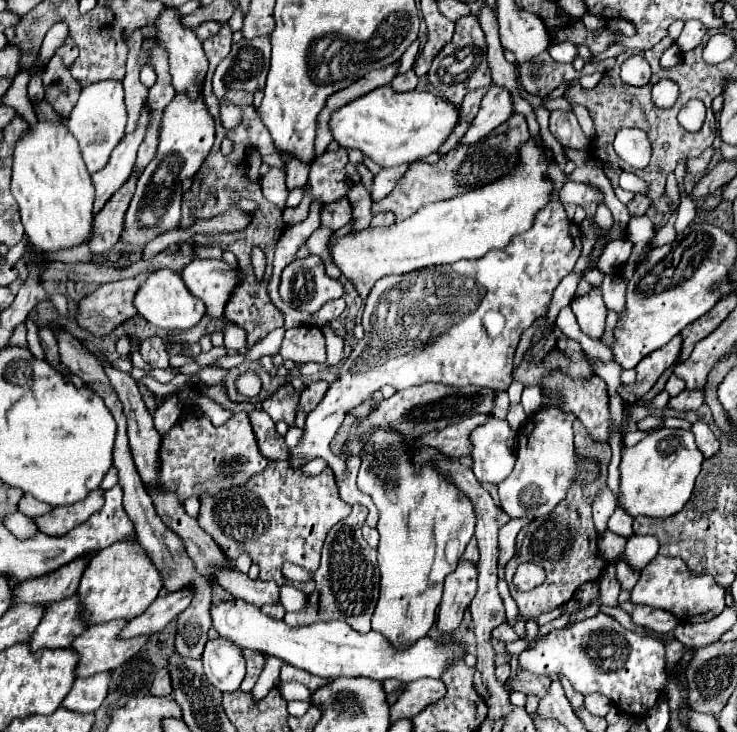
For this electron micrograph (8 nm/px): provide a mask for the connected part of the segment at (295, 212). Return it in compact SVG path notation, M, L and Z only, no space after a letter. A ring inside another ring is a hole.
M304 188L303 199L296 208L286 208L283 211L283 219L286 225L294 225L306 219L311 205L311 192Z

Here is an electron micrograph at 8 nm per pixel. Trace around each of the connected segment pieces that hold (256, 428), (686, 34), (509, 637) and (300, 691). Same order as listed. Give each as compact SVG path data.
M251 411L249 413L251 419L251 427L259 445L261 455L265 455L267 459L287 459L287 445L283 441L283 437L277 433L273 419L269 417L269 413L265 411Z
M687 21L681 35L679 35L679 39L675 43L677 43L677 47L681 51L691 51L703 41L705 33L707 33L707 27L703 27L701 21Z
M503 623L503 625L499 625L499 627L493 631L493 639L503 641L503 643L511 643L511 641L517 641L519 637L515 635L513 627L509 627L509 623Z
M280 683L278 689L282 697L287 701L300 700L311 703L312 693L301 683Z

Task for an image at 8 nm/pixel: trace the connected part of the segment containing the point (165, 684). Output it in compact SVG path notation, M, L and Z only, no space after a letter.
M167 669L163 671L157 671L155 673L155 679L153 679L153 685L149 689L149 695L155 695L155 697L169 697L171 695L171 683L169 683L169 675L167 675Z

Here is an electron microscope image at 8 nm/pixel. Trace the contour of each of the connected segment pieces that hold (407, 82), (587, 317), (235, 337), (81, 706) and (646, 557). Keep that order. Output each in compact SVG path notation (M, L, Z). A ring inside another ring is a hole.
M411 69L411 71L407 71L407 73L403 73L403 75L397 75L395 79L393 79L393 83L391 83L391 87L395 89L395 91L411 91L411 89L415 89L417 87L417 75L415 75L415 71Z
M595 287L589 295L575 297L571 301L571 309L577 317L581 331L593 339L601 339L605 329L605 317L607 317L607 307L603 303L601 289Z
M225 325L223 329L221 329L221 333L223 333L223 339L225 339L225 347L227 349L235 349L235 351L239 351L239 349L243 349L243 343L245 343L245 331L241 329L241 327L235 327L235 325Z
M99 673L87 679L75 679L61 707L77 713L93 713L107 695L107 683L109 683L109 673Z
M633 535L625 545L623 561L635 571L643 571L649 565L649 561L657 555L657 549L659 543L653 535Z

